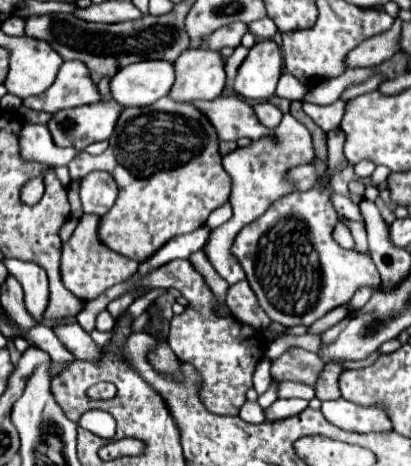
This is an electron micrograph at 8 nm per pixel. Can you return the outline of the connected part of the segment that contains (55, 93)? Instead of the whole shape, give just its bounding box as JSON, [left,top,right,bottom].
[23,60,101,114]

